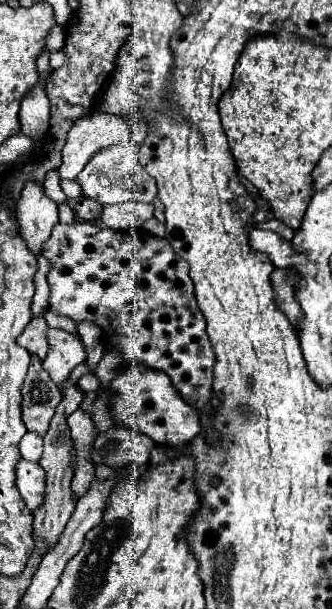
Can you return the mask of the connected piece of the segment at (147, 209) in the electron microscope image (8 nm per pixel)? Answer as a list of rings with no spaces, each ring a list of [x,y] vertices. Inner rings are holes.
[[[123,202],[117,206],[103,206],[99,222],[113,230],[127,230],[127,228],[139,228],[143,222],[153,218],[153,206],[151,204],[139,204],[139,202]]]

